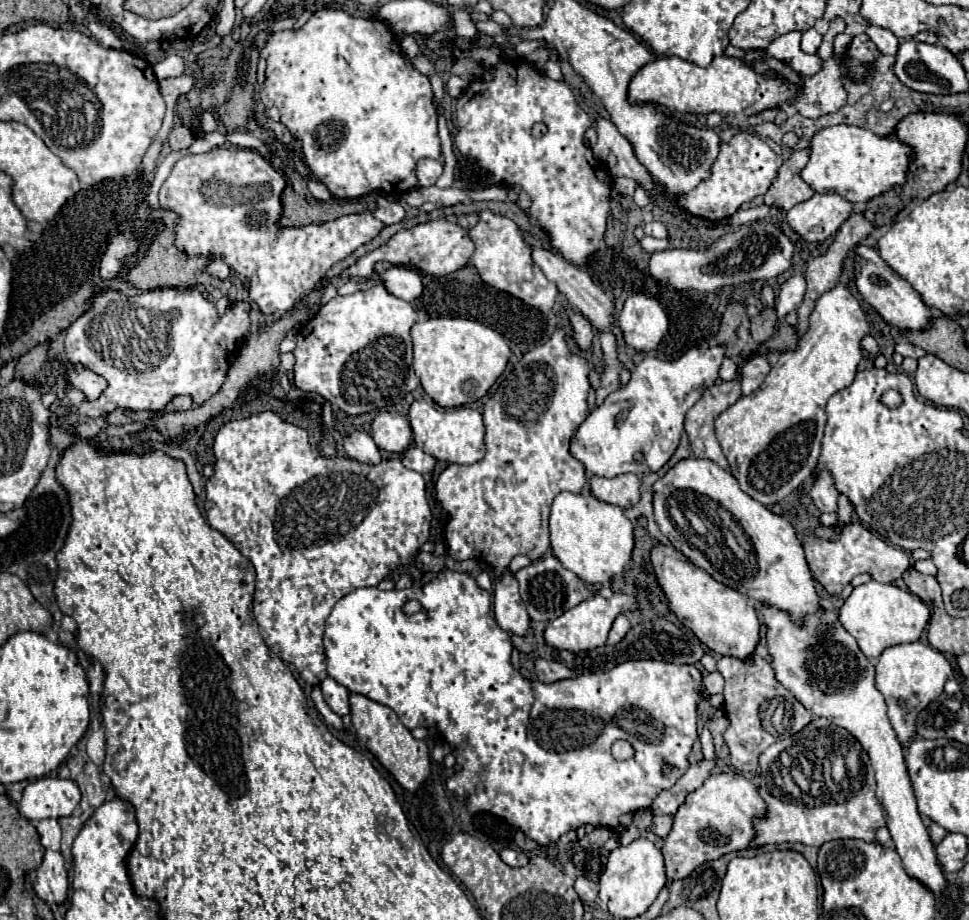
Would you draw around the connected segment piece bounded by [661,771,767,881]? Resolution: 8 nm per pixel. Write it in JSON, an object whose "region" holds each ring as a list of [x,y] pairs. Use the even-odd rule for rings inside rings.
{"region":[[[727,771],[711,775],[705,783],[687,795],[685,803],[675,813],[673,829],[663,841],[663,857],[667,879],[685,879],[695,867],[705,861],[719,859],[725,853],[747,849],[753,839],[751,821],[757,815],[763,815],[767,803],[763,803],[757,787],[739,773]]]}

